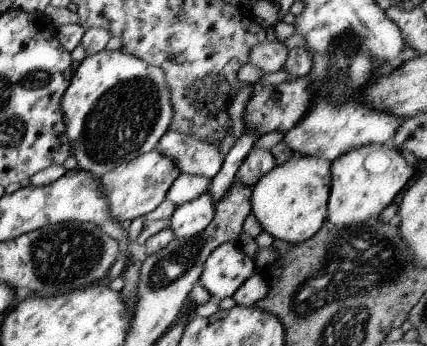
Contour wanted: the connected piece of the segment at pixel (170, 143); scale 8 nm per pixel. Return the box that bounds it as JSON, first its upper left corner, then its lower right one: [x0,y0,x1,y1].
[155,130,223,178]

